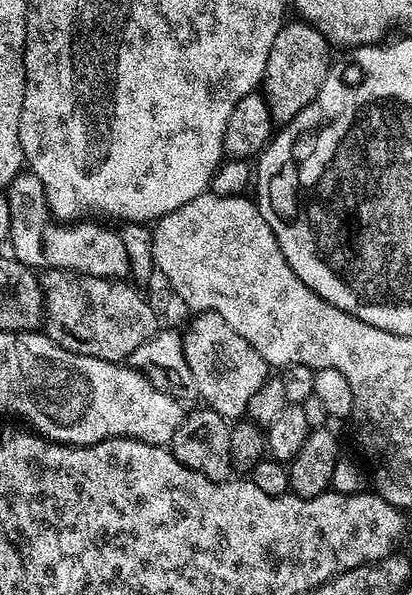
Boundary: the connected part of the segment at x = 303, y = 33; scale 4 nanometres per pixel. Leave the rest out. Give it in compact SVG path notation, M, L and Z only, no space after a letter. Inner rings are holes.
M305 21L287 22L276 33L272 41L272 53L268 53L268 65L264 69L264 77L260 84L266 96L266 104L275 124L291 123L307 105L320 93L326 76L330 73L331 44L315 27Z

